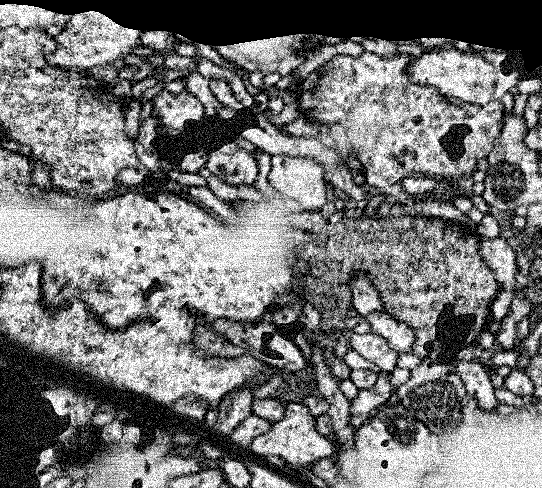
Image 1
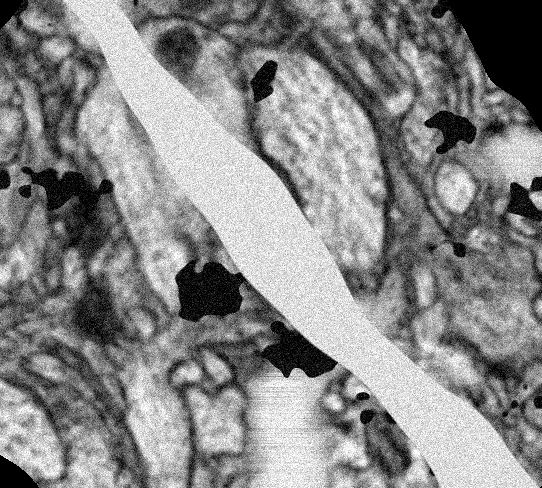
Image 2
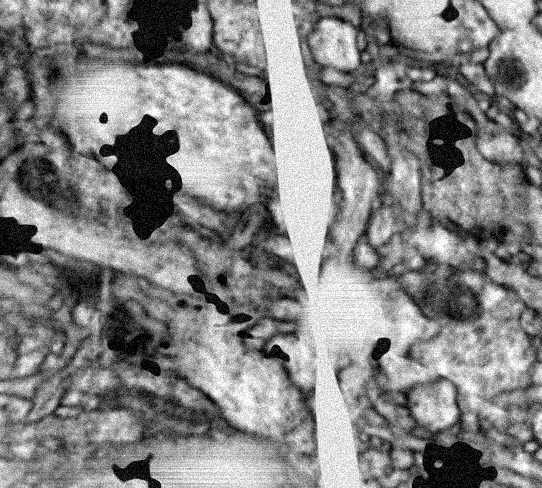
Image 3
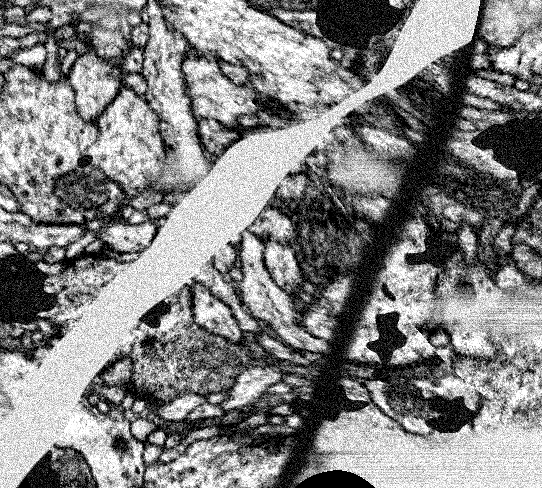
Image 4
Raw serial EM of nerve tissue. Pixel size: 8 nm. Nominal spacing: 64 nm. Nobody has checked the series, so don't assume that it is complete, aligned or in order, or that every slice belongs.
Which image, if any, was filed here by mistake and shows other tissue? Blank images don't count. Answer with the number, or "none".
none

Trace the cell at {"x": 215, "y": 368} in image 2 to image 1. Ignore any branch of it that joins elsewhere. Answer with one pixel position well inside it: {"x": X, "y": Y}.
{"x": 270, "y": 409}

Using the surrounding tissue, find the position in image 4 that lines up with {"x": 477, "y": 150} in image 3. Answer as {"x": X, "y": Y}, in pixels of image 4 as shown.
{"x": 137, "y": 359}

